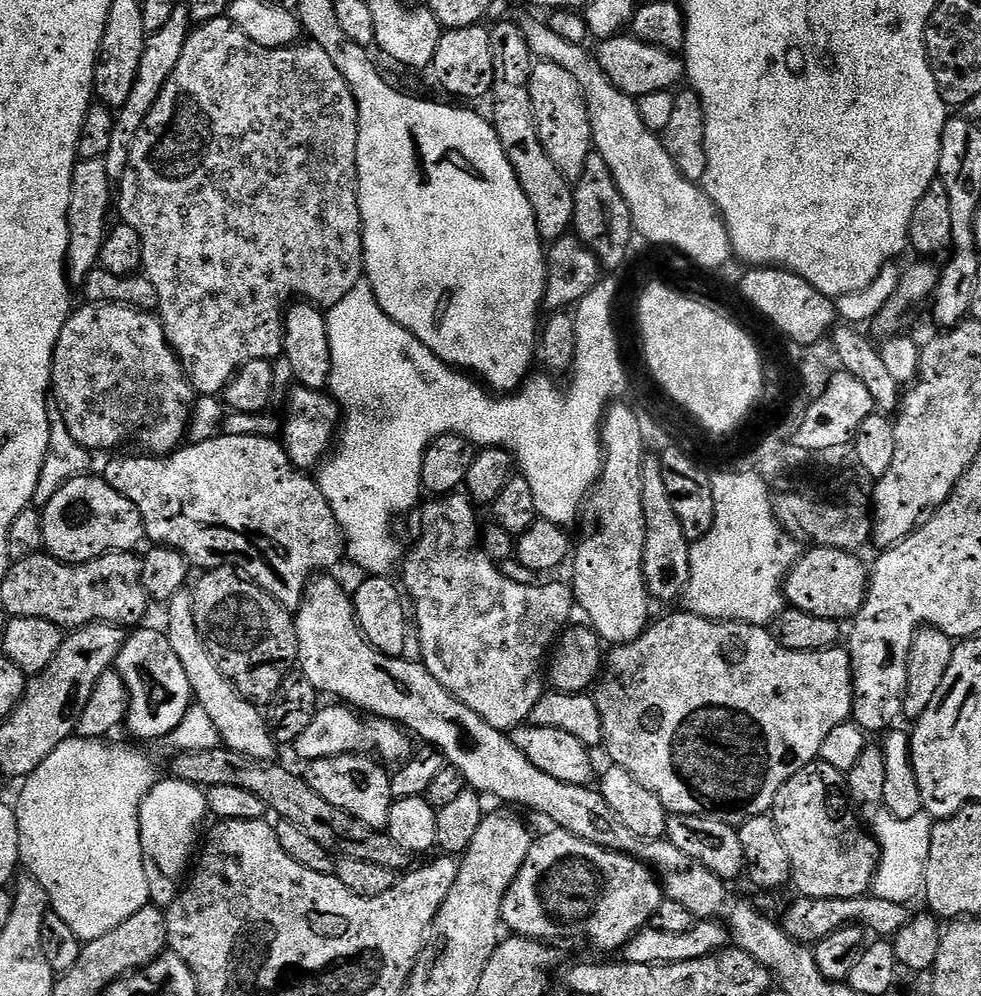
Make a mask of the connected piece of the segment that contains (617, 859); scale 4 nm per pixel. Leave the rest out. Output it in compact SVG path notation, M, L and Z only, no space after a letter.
M551 830L544 837L537 839L532 845L530 854L526 858L526 862L522 866L522 870L518 874L518 878L514 878L514 882L510 886L510 890L504 899L502 906L502 924L509 933L517 936L525 936L531 940L542 940L546 944L553 946L559 945L559 940L565 940L568 944L580 944L585 940L592 948L597 948L600 952L616 952L619 953L626 942L630 942L630 938L634 938L636 932L640 932L644 928L649 927L652 922L652 916L658 910L658 906L666 898L666 893L656 875L651 868L642 860L636 859L634 856L628 855L627 852L612 852L609 848L598 846L594 842L586 842L582 838L578 838L572 832L563 830Z

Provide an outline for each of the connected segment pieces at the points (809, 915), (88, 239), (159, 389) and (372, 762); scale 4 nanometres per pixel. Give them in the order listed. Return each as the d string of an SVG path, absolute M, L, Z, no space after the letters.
M874 894L854 898L818 898L817 900L809 896L800 896L785 910L782 927L790 939L798 941L799 944L815 946L822 942L822 938L834 934L839 928L849 926L863 926L868 930L873 928L877 937L894 938L898 930L906 926L909 918L909 905L890 902L887 898L878 898Z
M80 160L72 172L72 197L68 211L68 258L66 271L73 285L82 286L90 273L98 267L102 246L108 236L108 211L114 208L114 182L103 160Z
M81 303L69 316L52 359L51 395L62 410L66 430L89 452L99 454L107 448L137 440L141 449L161 458L185 443L192 423L192 410L198 393L188 381L184 362L177 356L164 333L159 315L125 304Z
M368 754L354 756L335 756L313 760L303 769L302 775L307 780L310 790L322 794L330 806L338 806L338 810L346 810L354 818L366 822L366 826L387 829L392 809L392 777L389 769L379 759Z

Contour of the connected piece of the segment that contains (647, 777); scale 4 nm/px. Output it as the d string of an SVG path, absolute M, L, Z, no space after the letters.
M687 610L676 612L673 616L664 616L660 621L649 623L648 629L629 644L615 645L607 653L602 675L594 688L596 705L602 714L604 726L603 747L608 748L609 761L622 766L652 791L662 802L662 806L671 815L698 814L699 816L719 816L733 826L739 826L751 816L771 813L778 798L778 790L794 778L806 766L817 763L822 742L834 726L849 723L854 702L852 685L852 659L847 647L837 646L821 652L803 652L786 650L767 627L759 624L741 624L739 620L711 620Z

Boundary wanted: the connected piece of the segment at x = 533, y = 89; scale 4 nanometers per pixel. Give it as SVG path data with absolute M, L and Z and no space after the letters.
M541 60L533 63L530 74L530 98L534 102L534 114L538 122L538 134L550 162L569 181L575 182L584 175L588 156L593 155L594 147L591 132L591 118L583 87L575 77L561 66Z

